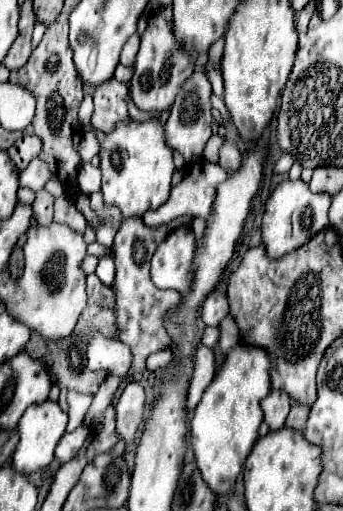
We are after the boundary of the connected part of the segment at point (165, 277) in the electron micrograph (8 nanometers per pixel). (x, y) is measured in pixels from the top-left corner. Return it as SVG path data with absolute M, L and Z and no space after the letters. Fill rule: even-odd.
M189 227L173 231L155 251L151 259L151 279L159 289L175 289L187 293L193 281L195 235Z

